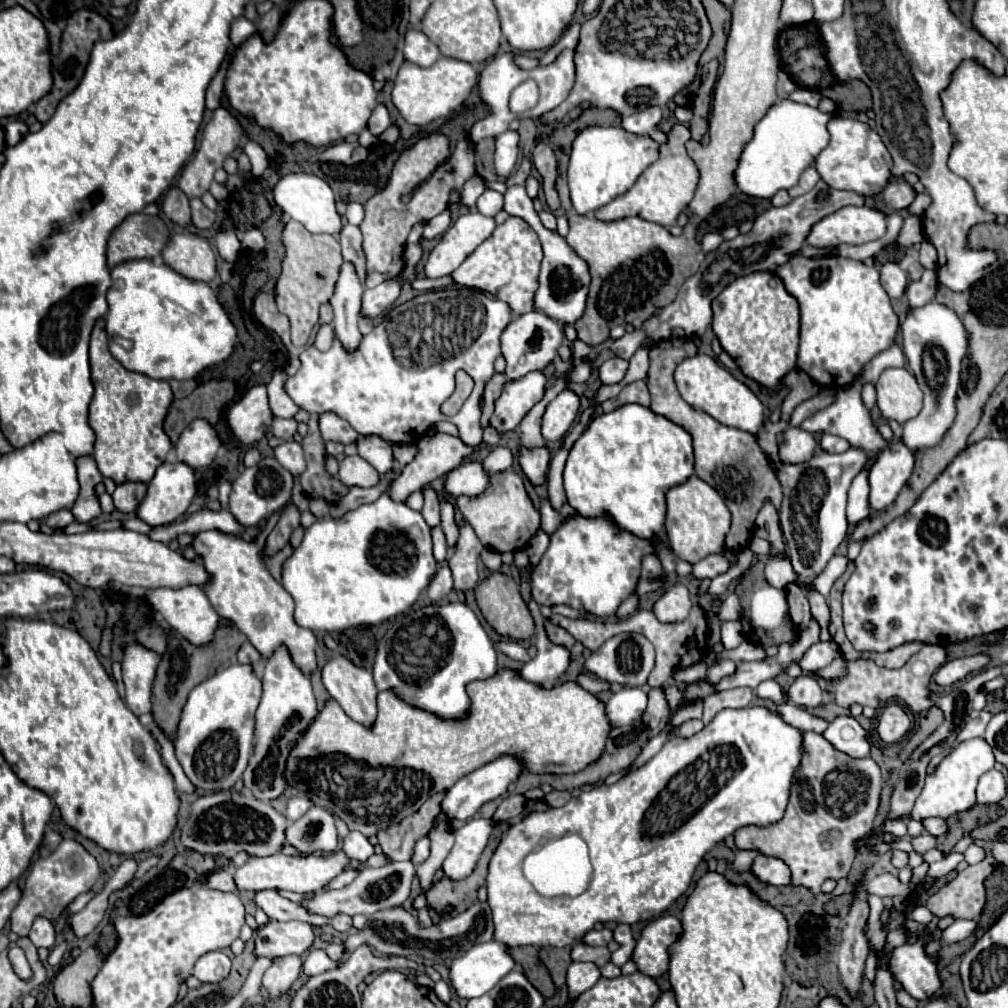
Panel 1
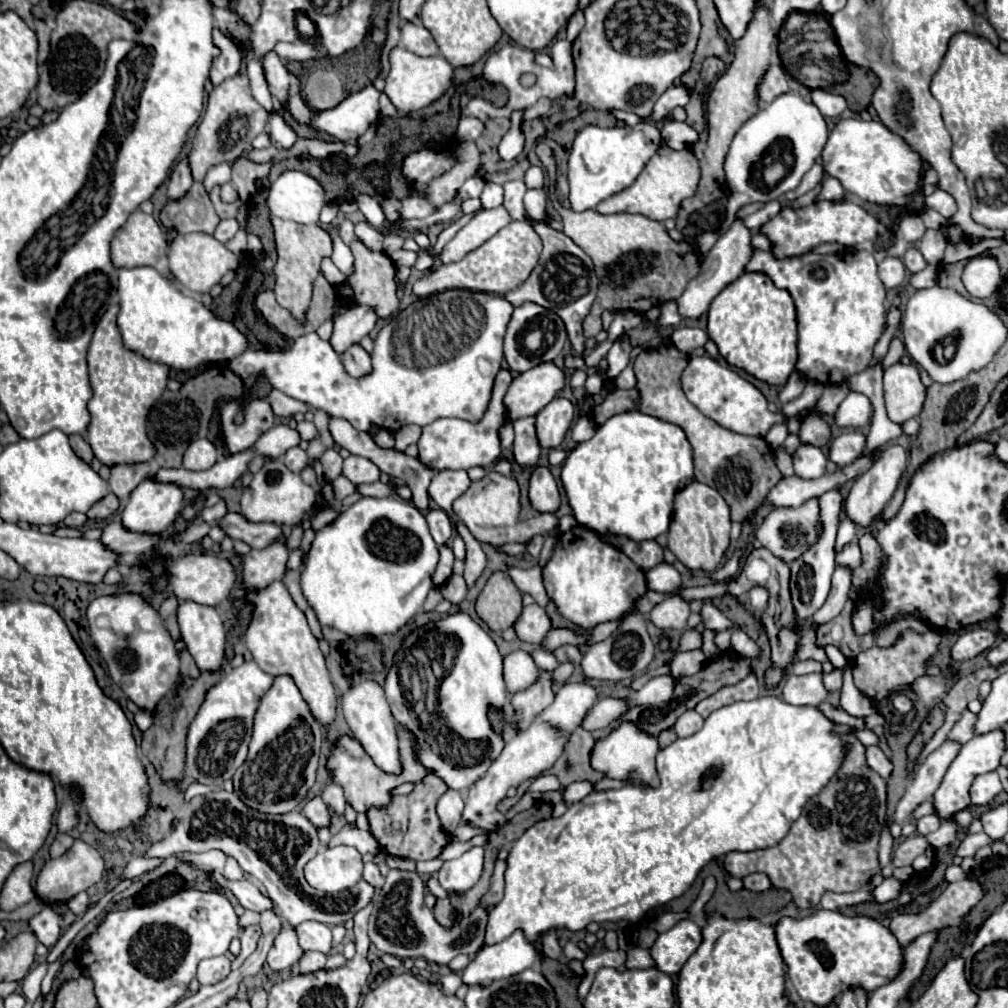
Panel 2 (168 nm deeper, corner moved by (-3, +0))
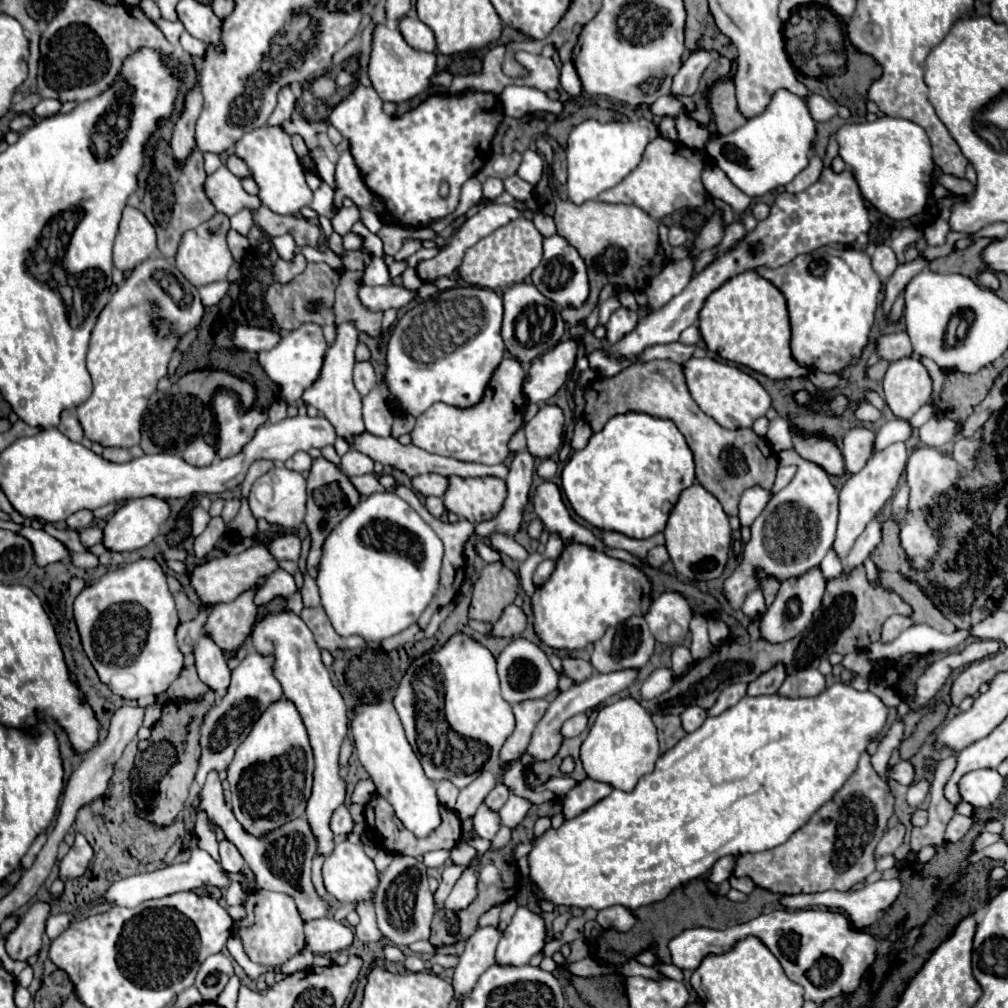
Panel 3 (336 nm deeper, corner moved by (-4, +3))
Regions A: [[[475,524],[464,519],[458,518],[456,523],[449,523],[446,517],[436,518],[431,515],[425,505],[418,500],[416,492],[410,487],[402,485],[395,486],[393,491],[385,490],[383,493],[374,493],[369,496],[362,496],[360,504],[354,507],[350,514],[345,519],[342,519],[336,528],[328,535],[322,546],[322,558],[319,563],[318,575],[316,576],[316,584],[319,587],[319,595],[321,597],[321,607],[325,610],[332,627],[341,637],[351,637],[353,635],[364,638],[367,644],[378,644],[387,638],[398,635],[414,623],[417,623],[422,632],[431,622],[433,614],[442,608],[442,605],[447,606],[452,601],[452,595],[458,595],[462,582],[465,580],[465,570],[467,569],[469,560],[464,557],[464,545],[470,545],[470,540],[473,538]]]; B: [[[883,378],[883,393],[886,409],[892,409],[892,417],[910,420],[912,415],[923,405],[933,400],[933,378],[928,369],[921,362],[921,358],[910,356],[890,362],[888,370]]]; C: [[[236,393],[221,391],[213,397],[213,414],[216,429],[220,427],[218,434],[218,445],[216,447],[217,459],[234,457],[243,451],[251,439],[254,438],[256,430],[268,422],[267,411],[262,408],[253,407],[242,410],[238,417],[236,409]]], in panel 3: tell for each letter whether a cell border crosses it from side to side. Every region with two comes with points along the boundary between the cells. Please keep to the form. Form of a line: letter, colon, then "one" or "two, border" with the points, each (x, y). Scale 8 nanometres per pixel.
A: two, border (393, 489), (431, 528), (440, 539), (444, 550), (435, 595), (419, 616), (418, 622)
B: one
C: one

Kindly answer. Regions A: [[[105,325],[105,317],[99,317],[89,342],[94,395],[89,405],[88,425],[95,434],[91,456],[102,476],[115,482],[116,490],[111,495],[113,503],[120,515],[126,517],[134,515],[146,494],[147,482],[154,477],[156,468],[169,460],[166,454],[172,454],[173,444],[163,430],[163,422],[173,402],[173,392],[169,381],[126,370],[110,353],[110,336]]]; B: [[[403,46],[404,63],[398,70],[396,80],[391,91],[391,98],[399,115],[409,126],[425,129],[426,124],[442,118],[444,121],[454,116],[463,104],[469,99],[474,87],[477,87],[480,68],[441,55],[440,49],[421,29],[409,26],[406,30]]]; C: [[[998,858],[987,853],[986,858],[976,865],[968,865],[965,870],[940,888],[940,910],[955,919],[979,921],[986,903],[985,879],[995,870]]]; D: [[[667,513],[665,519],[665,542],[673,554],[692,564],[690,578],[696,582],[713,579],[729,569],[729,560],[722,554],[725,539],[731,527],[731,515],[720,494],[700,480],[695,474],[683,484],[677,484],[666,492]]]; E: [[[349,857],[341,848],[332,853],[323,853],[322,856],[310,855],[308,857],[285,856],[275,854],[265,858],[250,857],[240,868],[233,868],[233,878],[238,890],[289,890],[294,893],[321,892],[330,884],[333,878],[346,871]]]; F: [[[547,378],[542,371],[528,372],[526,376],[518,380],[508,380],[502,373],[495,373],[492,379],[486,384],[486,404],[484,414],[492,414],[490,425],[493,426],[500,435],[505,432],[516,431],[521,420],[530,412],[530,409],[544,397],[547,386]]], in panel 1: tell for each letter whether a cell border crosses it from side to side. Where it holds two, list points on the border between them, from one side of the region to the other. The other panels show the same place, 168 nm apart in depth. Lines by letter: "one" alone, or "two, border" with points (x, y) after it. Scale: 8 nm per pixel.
A: two, border (146, 483), (141, 480), (129, 480), (121, 481), (116, 485)
B: two, border (441, 55), (428, 66), (418, 65), (406, 59)
C: one
D: two, border (721, 553), (710, 553), (693, 565)
E: one
F: two, border (508, 381), (503, 385), (495, 400), (492, 414)

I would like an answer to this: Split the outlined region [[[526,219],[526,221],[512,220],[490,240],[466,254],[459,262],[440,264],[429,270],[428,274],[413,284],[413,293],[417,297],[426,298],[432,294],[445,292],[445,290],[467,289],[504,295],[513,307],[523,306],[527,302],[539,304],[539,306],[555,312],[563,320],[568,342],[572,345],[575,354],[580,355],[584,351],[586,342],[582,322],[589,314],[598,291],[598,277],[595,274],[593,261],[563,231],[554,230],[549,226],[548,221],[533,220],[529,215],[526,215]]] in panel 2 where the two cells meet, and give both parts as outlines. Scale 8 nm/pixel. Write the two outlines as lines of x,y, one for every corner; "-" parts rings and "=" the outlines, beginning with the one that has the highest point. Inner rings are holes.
526,215
526,219
541,238
541,256
538,266
535,266
523,285
504,294
504,297
513,307
533,302
555,312
565,324
568,342
575,354
580,355
584,351
586,342
582,322
589,314
598,291
598,277
595,274
593,261
563,231
554,230
549,226
548,221
533,220
529,215
=
512,220
490,240
466,254
459,262
440,264
429,270
428,274
413,284
412,290
417,297
421,298
451,289
467,289
504,295
517,289
518,286
522,286
523,282
529,278
535,266
538,266
541,251
541,238
533,230
531,223
528,223
527,220

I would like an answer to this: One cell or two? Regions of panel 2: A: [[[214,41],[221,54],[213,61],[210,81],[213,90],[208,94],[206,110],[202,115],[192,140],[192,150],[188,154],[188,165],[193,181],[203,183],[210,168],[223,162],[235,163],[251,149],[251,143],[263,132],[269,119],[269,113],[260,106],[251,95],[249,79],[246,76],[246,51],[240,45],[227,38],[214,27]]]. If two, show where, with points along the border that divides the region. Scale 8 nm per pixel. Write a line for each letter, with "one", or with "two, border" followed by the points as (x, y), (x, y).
A: two, border (243, 50), (241, 52), (240, 70), (234, 76), (228, 77), (214, 86)

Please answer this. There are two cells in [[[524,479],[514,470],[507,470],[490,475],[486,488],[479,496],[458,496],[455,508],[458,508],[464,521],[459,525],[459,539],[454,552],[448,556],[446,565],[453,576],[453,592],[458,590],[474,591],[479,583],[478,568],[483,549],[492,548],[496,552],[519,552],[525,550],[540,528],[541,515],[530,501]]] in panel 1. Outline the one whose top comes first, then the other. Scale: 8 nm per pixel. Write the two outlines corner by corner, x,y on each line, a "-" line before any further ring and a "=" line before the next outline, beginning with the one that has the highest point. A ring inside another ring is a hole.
507,470
491,474
484,492
479,496
462,495
456,498
455,508
486,548
500,553
525,550
530,538
539,530
541,515
534,508
524,486
524,479
516,471
=
462,521
459,525
459,539
454,547
455,551
446,560
446,565
452,571
454,593
458,593
458,590
475,590
479,583
477,569
484,548
470,524

